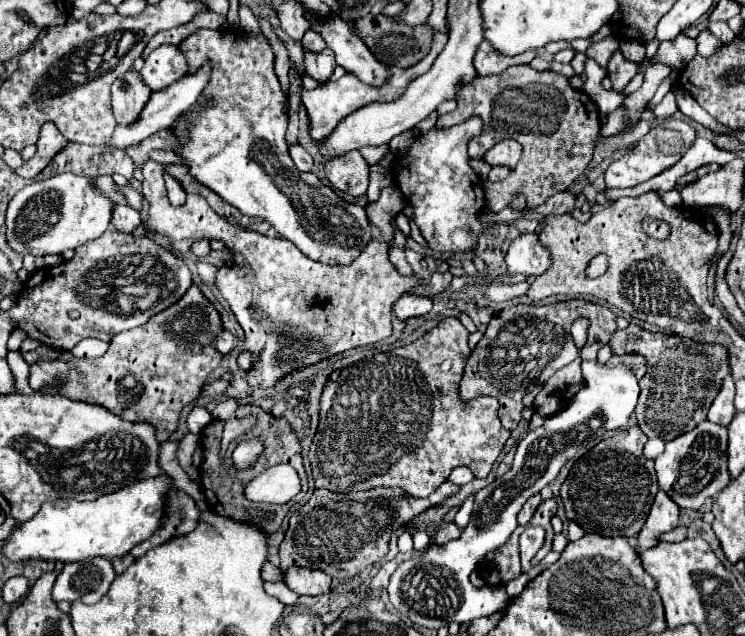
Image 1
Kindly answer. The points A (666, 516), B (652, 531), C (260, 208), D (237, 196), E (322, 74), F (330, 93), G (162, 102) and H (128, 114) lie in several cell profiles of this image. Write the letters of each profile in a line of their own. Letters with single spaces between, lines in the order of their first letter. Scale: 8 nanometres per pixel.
A B
C D
E
F
G
H

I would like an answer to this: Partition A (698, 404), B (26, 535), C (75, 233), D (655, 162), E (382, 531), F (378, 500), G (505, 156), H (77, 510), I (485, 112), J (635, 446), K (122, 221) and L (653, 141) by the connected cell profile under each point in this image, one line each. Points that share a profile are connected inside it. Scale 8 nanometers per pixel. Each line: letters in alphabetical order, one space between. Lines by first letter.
A
B H
C
D L
E F
G
I
J
K

